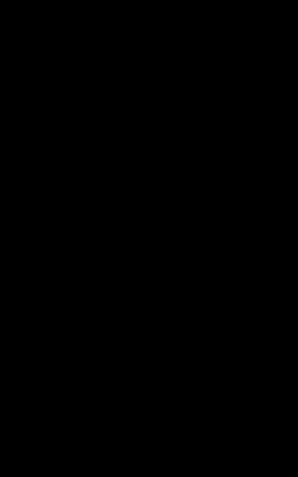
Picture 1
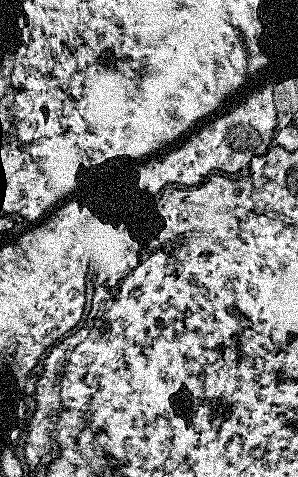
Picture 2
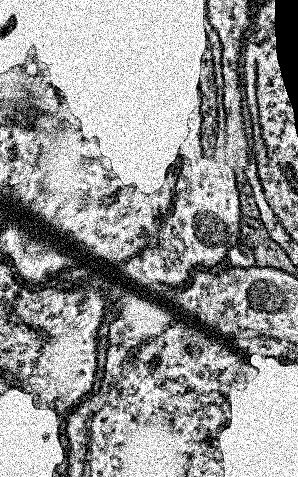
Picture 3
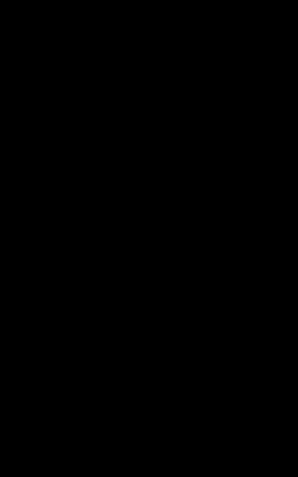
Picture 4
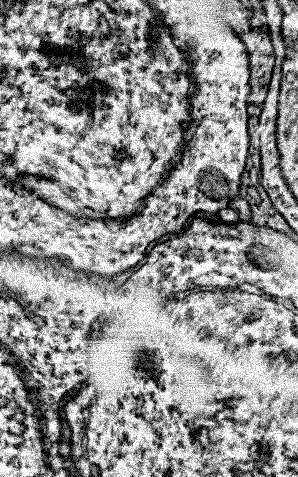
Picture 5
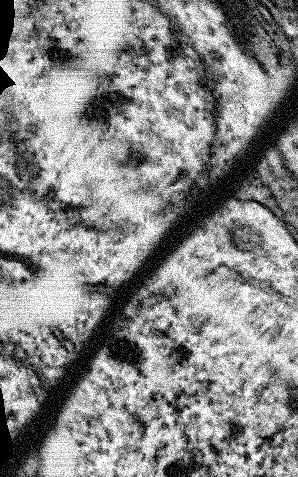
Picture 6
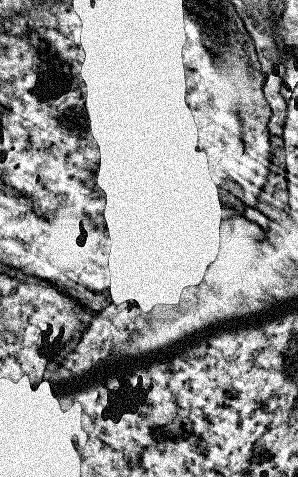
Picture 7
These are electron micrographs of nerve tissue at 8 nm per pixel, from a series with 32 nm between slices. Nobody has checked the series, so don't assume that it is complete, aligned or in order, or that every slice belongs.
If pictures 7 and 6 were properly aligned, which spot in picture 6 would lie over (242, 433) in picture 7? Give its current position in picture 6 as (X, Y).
(250, 466)

